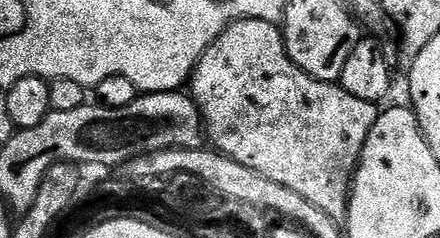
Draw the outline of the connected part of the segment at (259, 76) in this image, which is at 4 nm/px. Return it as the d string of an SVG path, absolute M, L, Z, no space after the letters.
M237 19L229 23L218 38L196 62L190 80L190 94L200 116L204 118L207 138L211 146L226 157L294 189L310 205L318 205L337 221L348 214L348 197L352 194L352 180L360 166L360 154L366 137L376 124L377 104L362 101L342 89L339 83L327 83L310 77L288 55L281 28L261 19Z

